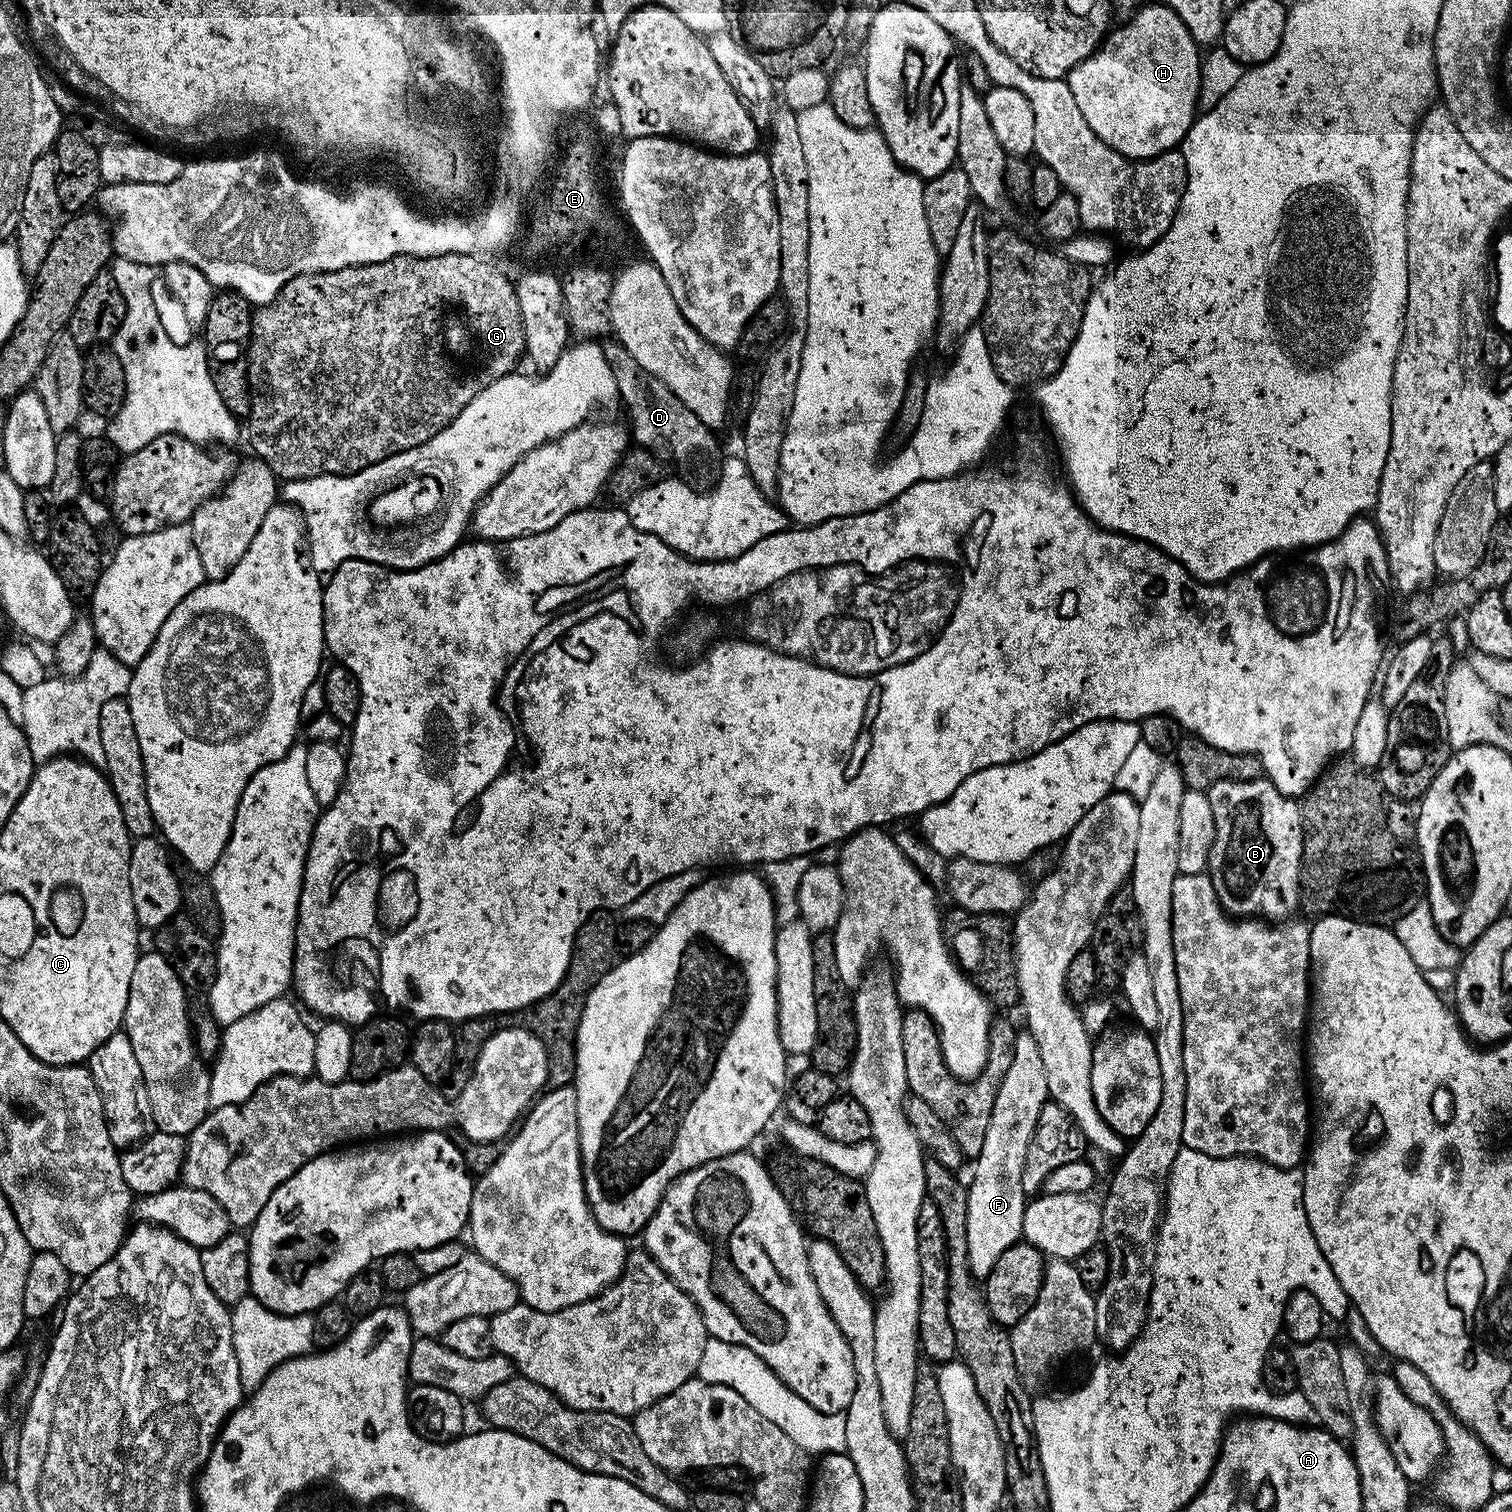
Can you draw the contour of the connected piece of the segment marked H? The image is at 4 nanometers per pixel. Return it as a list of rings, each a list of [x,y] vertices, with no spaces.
[[[1167,3],[1152,4],[1141,7],[1133,15],[1131,20],[1125,20],[1119,26],[1113,27],[1100,41],[1096,51],[1082,61],[1078,66],[1074,66],[1068,71],[1066,82],[1070,86],[1070,94],[1074,94],[1074,102],[1078,102],[1078,110],[1082,110],[1082,118],[1086,118],[1086,126],[1094,130],[1094,134],[1102,142],[1106,142],[1108,148],[1113,148],[1118,154],[1128,157],[1135,162],[1137,160],[1152,160],[1155,156],[1161,156],[1163,152],[1170,152],[1172,148],[1177,148],[1184,141],[1189,130],[1192,128],[1192,121],[1198,115],[1198,101],[1200,98],[1200,65],[1202,63],[1202,52],[1196,40],[1186,30],[1182,18],[1174,14],[1174,10],[1169,8]]]

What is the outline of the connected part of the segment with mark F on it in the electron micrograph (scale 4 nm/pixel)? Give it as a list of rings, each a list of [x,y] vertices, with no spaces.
[[[1027,1030],[1017,1031],[1014,1058],[1010,1058],[1010,1067],[998,1086],[990,1114],[990,1126],[986,1126],[982,1150],[974,1158],[976,1169],[972,1172],[972,1181],[969,1179],[966,1184],[968,1261],[973,1276],[977,1278],[988,1277],[990,1270],[994,1270],[994,1262],[998,1262],[1007,1248],[1021,1239],[1026,1203],[1026,1193],[1022,1190],[1026,1150],[1038,1126],[1038,1114],[1042,1114],[1042,1106],[1049,1100],[1046,1069],[1042,1063],[1042,1054],[1038,1054],[1038,1042],[1034,1042]]]

